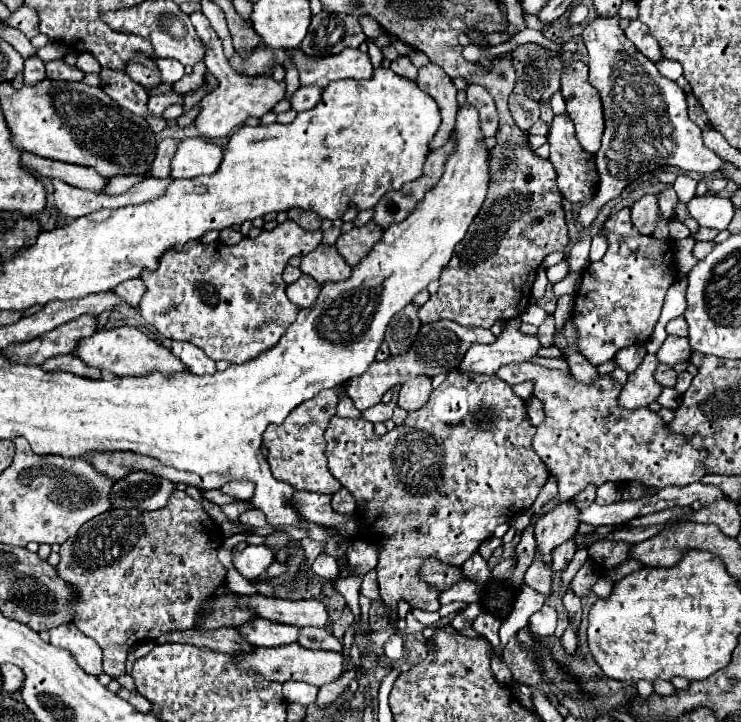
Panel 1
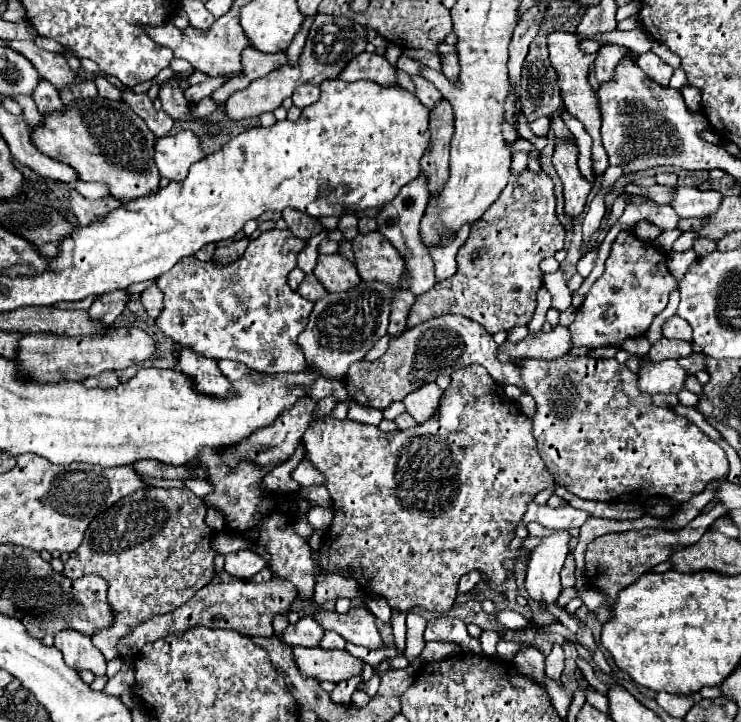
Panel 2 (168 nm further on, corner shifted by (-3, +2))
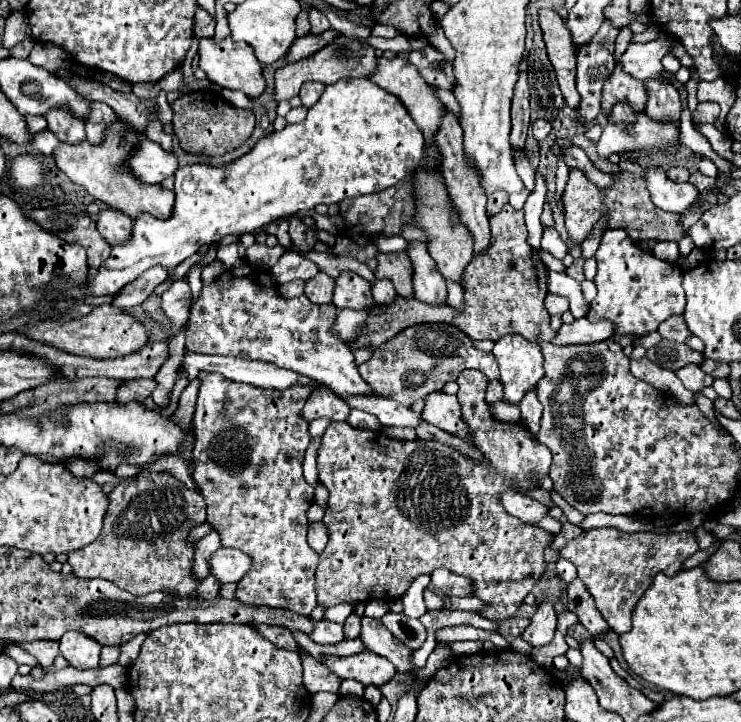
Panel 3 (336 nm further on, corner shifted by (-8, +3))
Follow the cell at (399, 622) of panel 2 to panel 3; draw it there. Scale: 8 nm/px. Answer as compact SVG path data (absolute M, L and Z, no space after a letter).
M421 574L417 576L417 580L409 586L409 590L403 594L403 614L409 616L409 618L421 618L427 608L425 608L425 602L423 602L423 590L429 586L431 582L431 576L429 574Z

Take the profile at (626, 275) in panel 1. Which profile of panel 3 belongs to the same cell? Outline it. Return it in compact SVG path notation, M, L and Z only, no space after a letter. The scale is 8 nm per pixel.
M607 230L601 238L599 250L595 254L597 260L597 296L591 302L591 310L587 314L589 322L599 322L599 320L609 320L617 324L617 334L649 334L653 332L661 322L665 322L673 314L683 314L685 312L685 290L681 286L683 282L683 270L675 262L665 262L655 258L651 252L641 250L637 244L629 240L629 236L621 230Z

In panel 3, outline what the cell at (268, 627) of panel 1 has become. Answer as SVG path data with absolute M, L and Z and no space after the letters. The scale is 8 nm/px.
M319 620L319 622L315 622L313 636L309 636L309 638L311 638L313 642L317 642L317 644L337 644L337 642L345 640L343 624Z

